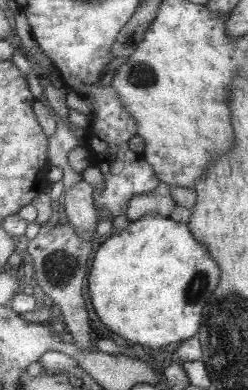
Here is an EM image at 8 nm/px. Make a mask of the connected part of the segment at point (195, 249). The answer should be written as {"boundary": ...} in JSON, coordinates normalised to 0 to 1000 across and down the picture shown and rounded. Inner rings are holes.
{"boundary":[[[601,546],[407,623],[355,697],[367,785],[407,831],[577,892],[673,890],[790,864],[810,790],[879,738],[883,685],[750,574]]]}

